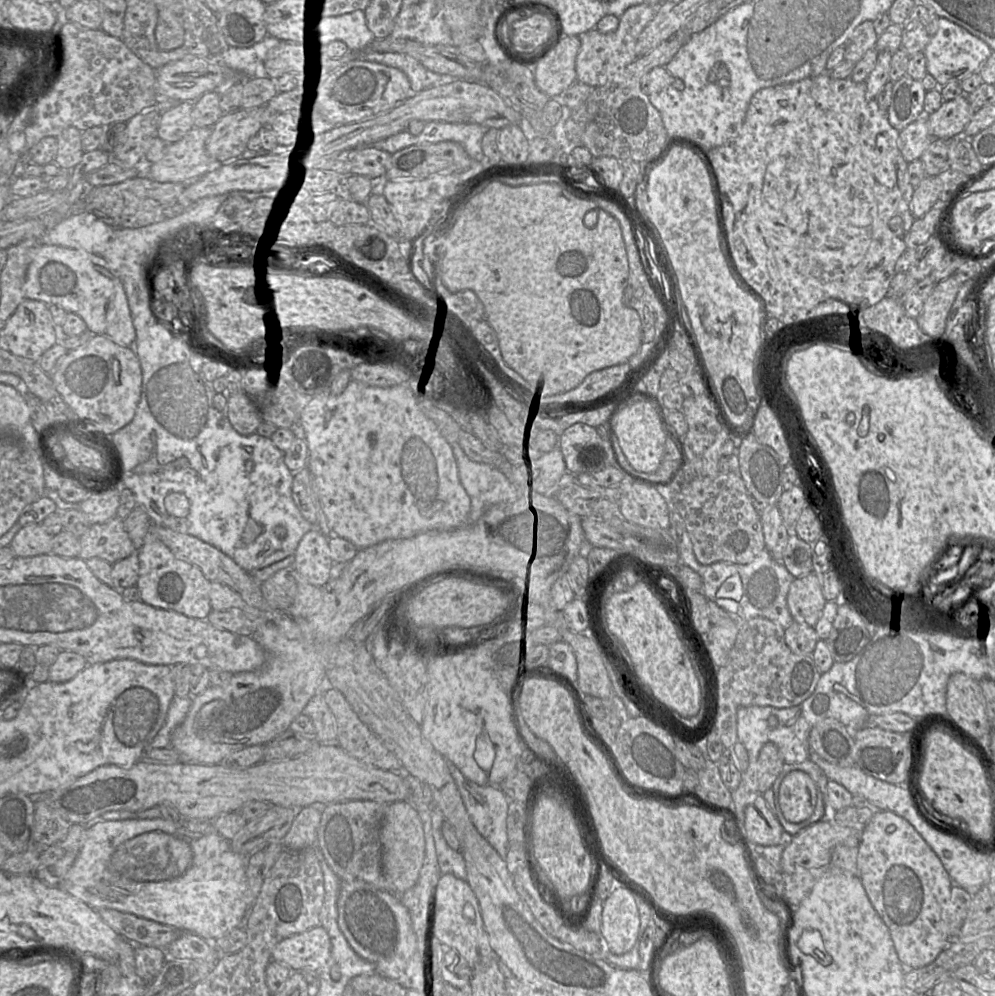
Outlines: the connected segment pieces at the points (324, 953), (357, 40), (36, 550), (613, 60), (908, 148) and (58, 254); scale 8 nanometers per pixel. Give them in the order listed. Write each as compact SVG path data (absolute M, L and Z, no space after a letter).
M319 925L280 941L272 951L272 959L292 971L316 972L327 963L331 950L330 937Z
M356 10L340 16L328 13L314 15L308 30L308 43L324 50L329 57L330 48L343 42L352 52L364 51L375 39L366 24L364 10Z
M28 524L17 532L9 547L16 557L49 554L52 550L52 538L41 524Z
M638 4L629 7L619 17L617 29L609 33L601 33L592 29L580 35L581 46L576 58L577 81L593 87L602 86L614 75L621 72L636 58L636 45L644 28L653 19L658 5Z
M922 116L899 132L898 147L906 162L910 163L915 160L920 160L933 139L939 138L933 138L928 126L927 117Z
M51 244L36 246L32 249L23 296L77 314L91 333L106 336L116 344L134 350L136 332L124 287L106 268L106 261L101 256Z

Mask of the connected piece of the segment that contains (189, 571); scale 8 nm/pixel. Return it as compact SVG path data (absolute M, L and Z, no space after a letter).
M146 534L145 542L136 551L139 558L139 578L136 587L140 601L155 608L174 611L185 616L207 620L212 612L210 602L211 581L195 565L174 555L155 536Z

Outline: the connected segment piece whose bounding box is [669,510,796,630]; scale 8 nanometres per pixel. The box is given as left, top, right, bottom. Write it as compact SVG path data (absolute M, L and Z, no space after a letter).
M671 510L669 521L669 531L676 541L680 562L702 577L702 593L708 600L715 602L730 613L737 614L744 620L764 617L779 624L784 630L793 624L794 620L787 605L787 595L796 578L789 573L781 562L775 560L766 548L752 562L747 564L719 561L704 565L698 562L695 557L692 542L680 514Z

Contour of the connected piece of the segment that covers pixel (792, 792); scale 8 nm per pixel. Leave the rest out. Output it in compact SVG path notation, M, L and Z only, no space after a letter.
M809 759L801 763L785 763L772 788L774 801L777 801L785 820L810 822L812 825L826 818L825 792L828 781L820 767Z

